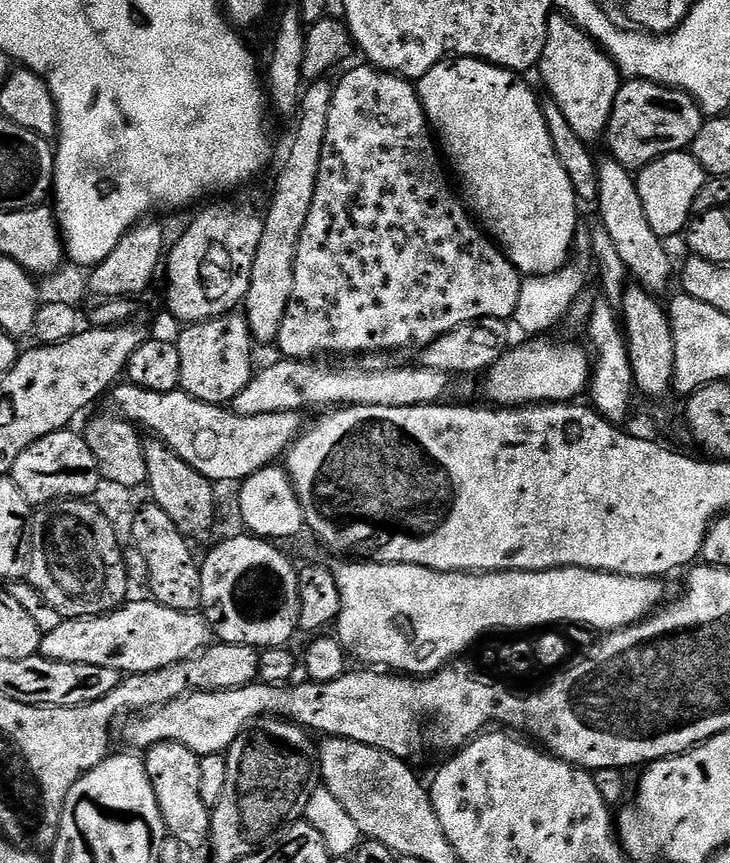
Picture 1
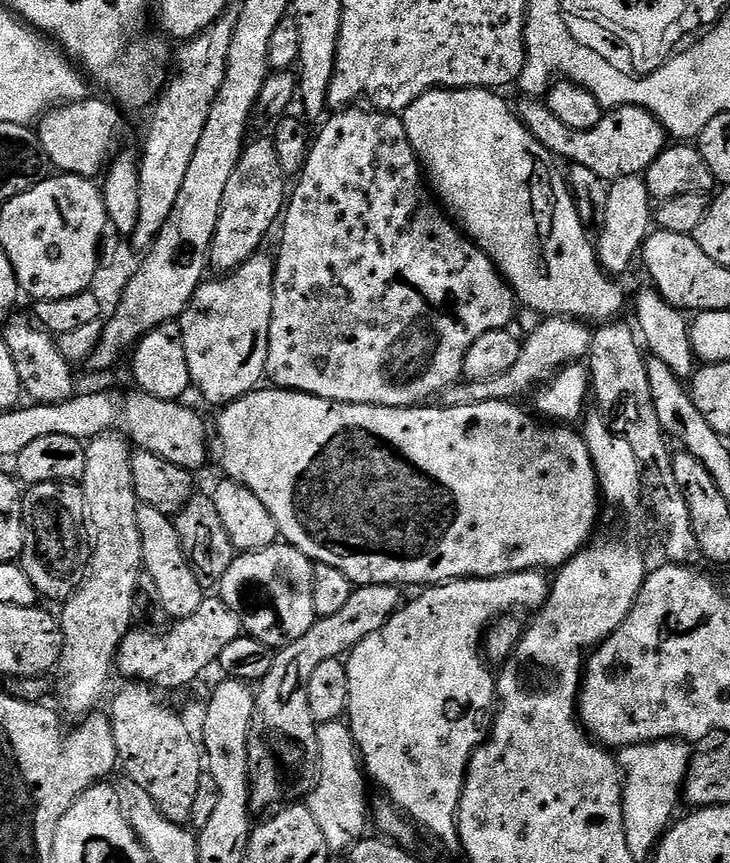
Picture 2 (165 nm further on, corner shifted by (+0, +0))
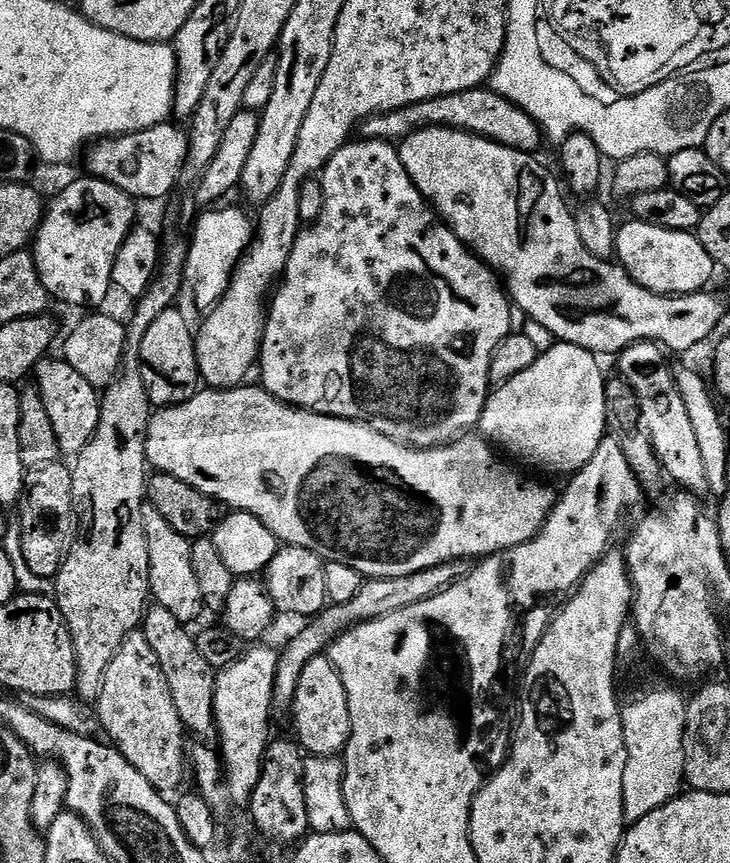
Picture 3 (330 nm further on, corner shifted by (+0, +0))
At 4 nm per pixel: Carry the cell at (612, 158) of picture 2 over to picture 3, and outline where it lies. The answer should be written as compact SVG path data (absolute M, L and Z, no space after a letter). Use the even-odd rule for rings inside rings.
M488 86L462 90L458 94L446 94L442 98L430 98L402 110L372 116L359 125L358 132L365 140L399 142L405 140L411 132L417 132L425 126L456 128L459 132L469 132L507 148L533 154L539 153L540 140L542 141L540 126L534 122L534 118L530 118L526 110L514 106L514 102L502 98Z

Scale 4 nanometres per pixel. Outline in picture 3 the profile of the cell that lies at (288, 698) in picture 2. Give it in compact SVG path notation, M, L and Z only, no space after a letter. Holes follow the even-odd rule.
M464 562L430 566L426 570L418 570L418 574L402 574L402 578L365 579L362 590L350 598L350 602L341 604L329 603L323 612L311 617L308 624L288 645L279 649L278 670L274 680L273 705L290 706L294 702L294 694L298 690L298 680L302 678L302 670L306 670L306 662L314 662L314 658L325 655L328 645L335 642L341 632L349 632L355 624L365 624L374 618L386 618L386 614L395 614L397 610L406 610L406 606L414 606L418 602L426 602L426 598L434 598L434 594L442 594L457 580L464 579L470 571Z

